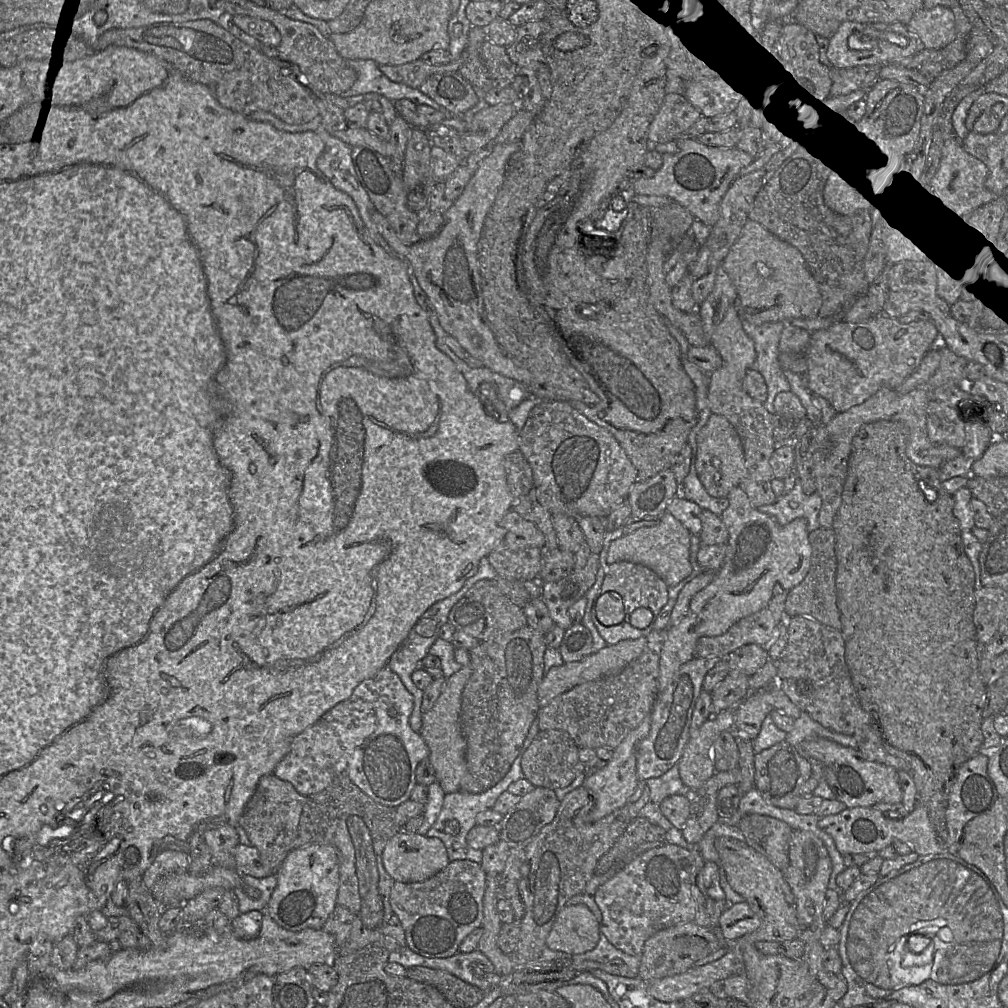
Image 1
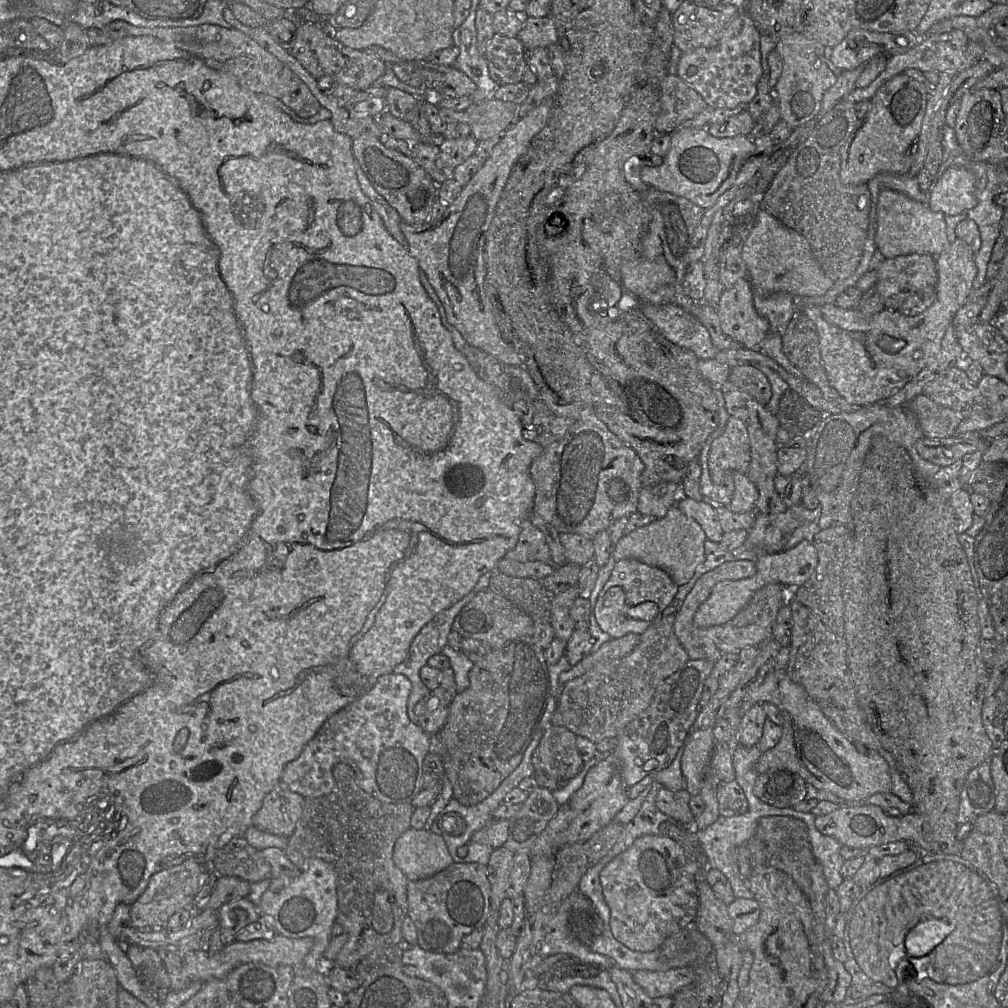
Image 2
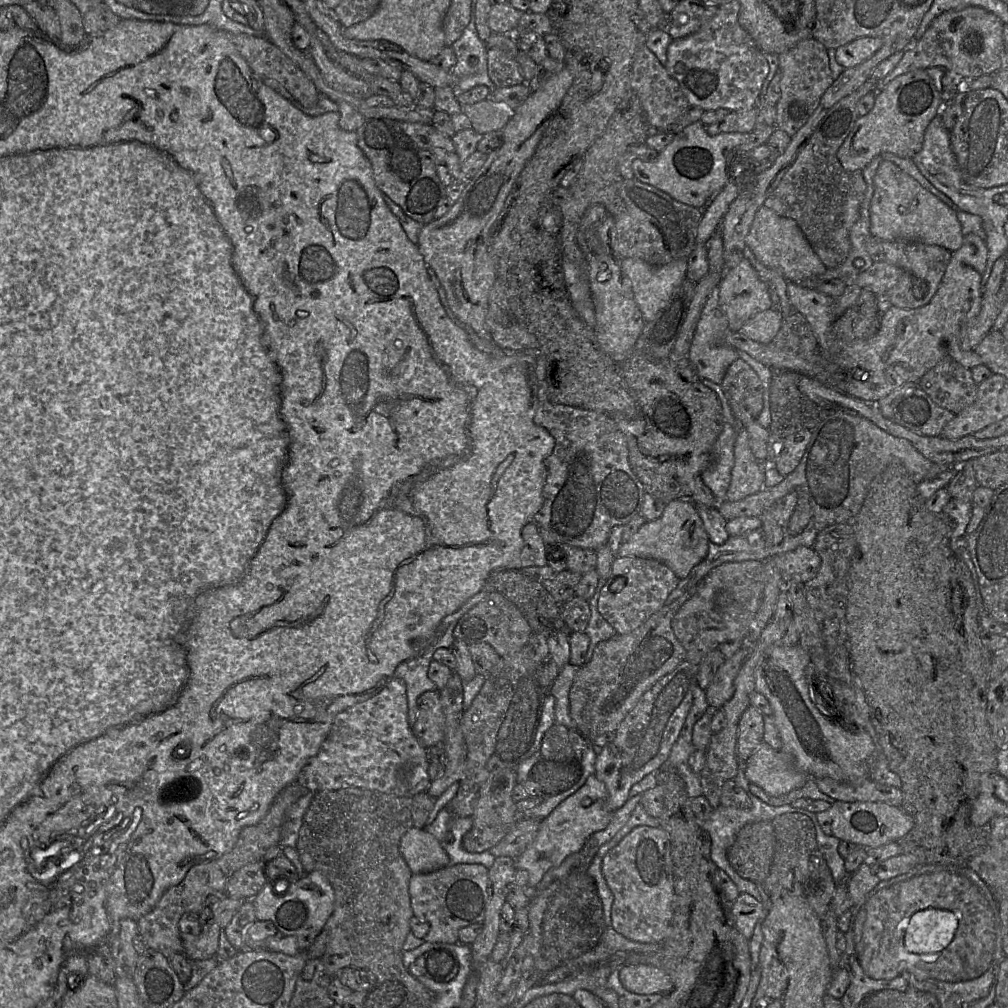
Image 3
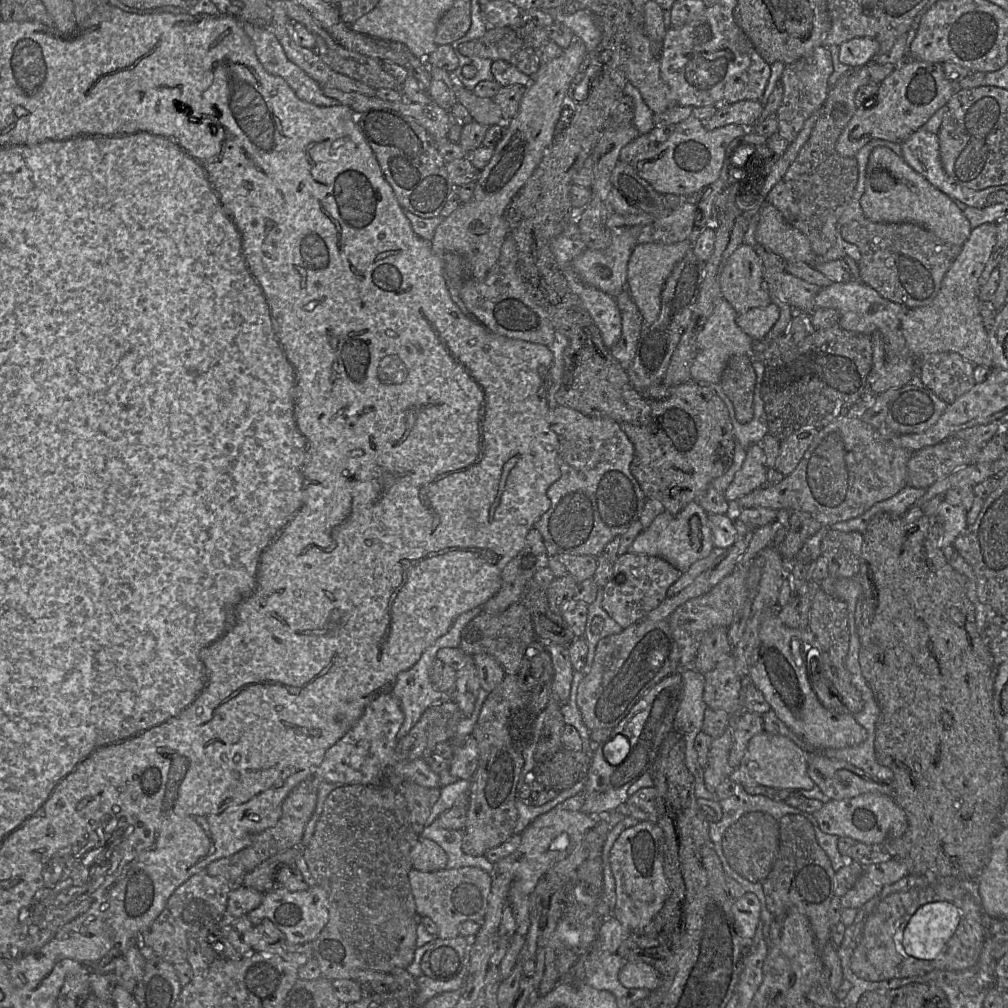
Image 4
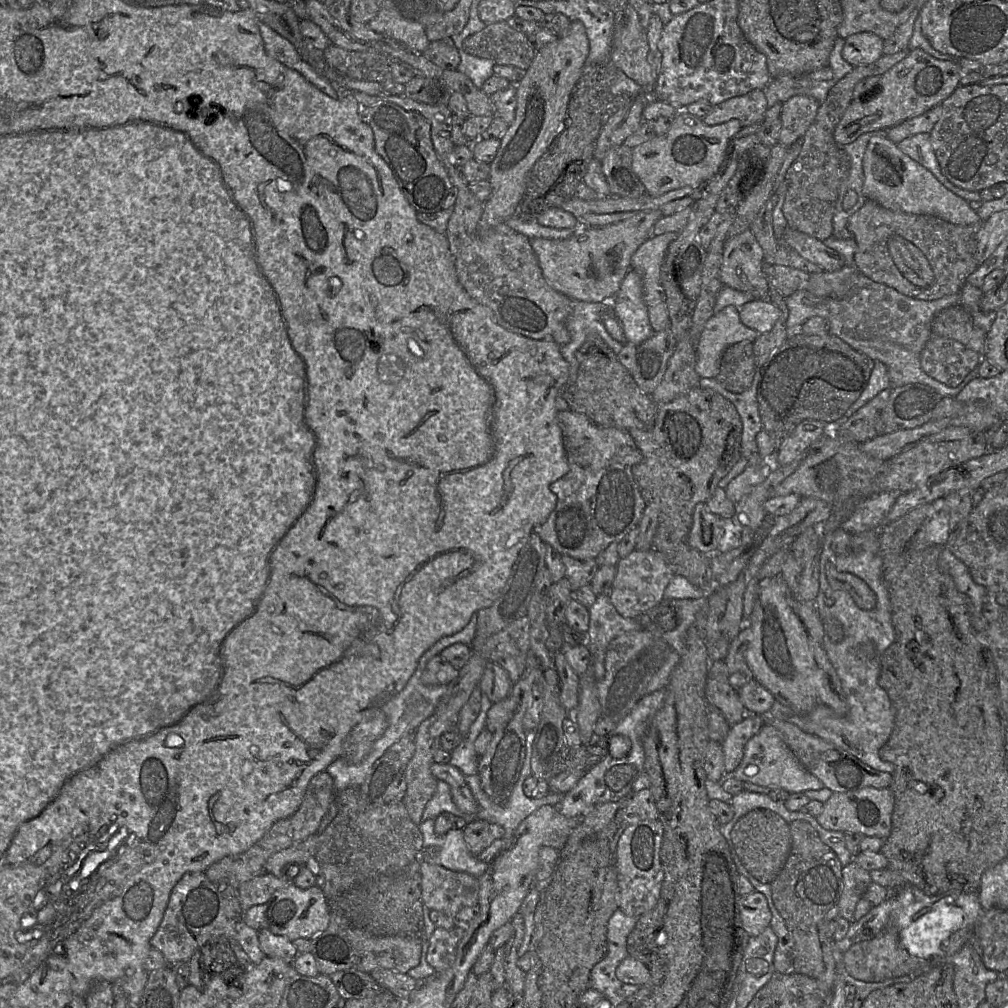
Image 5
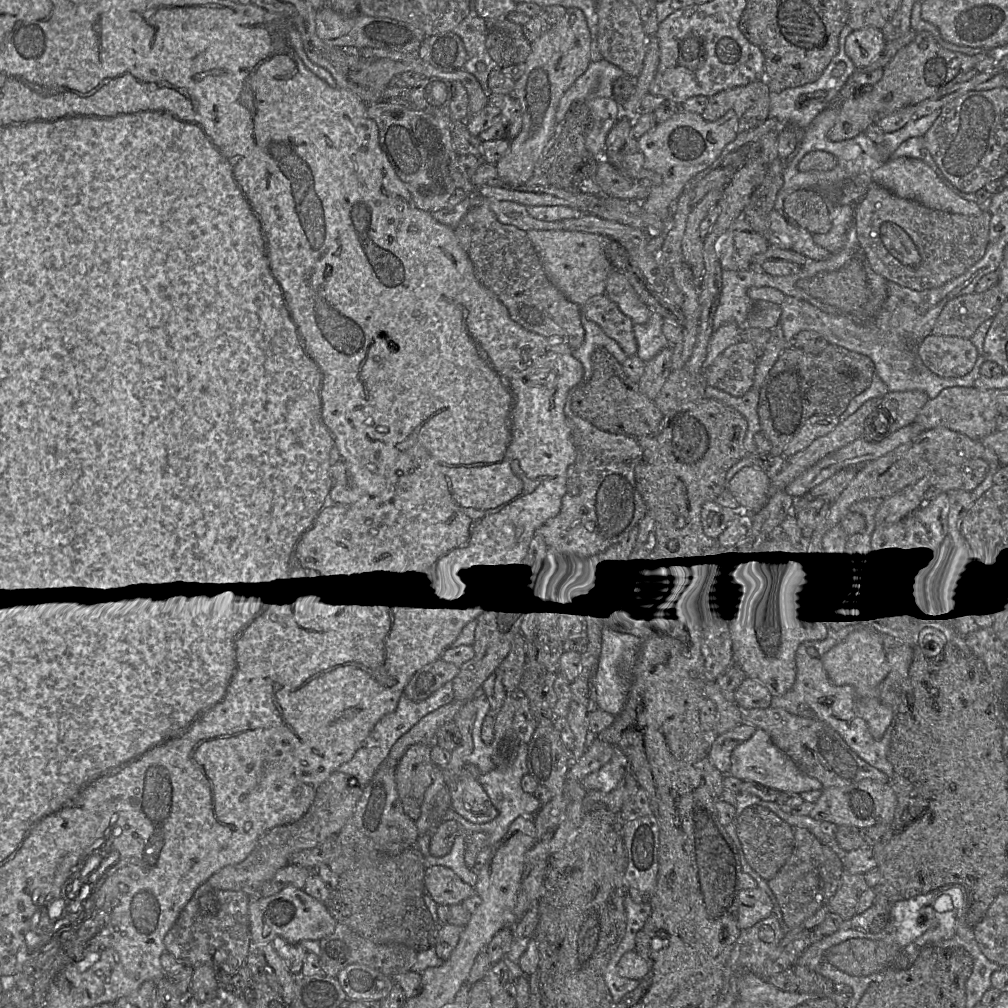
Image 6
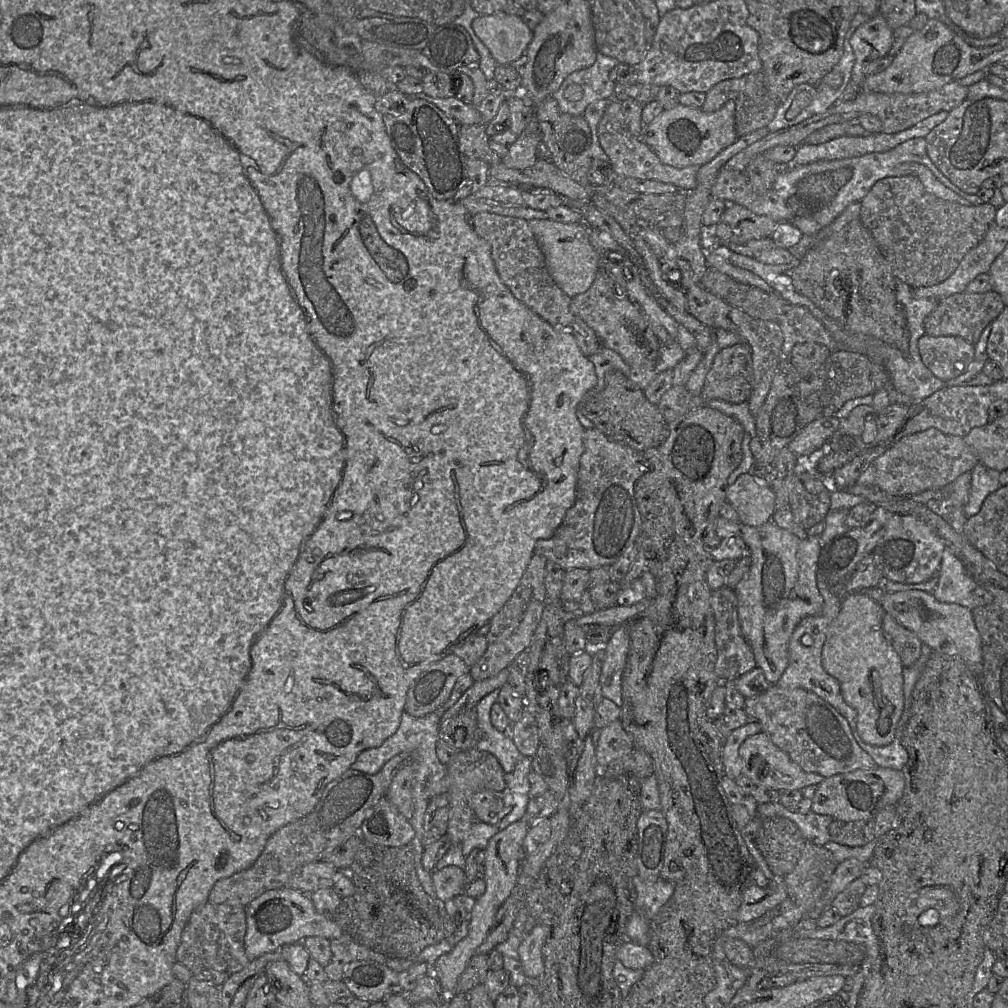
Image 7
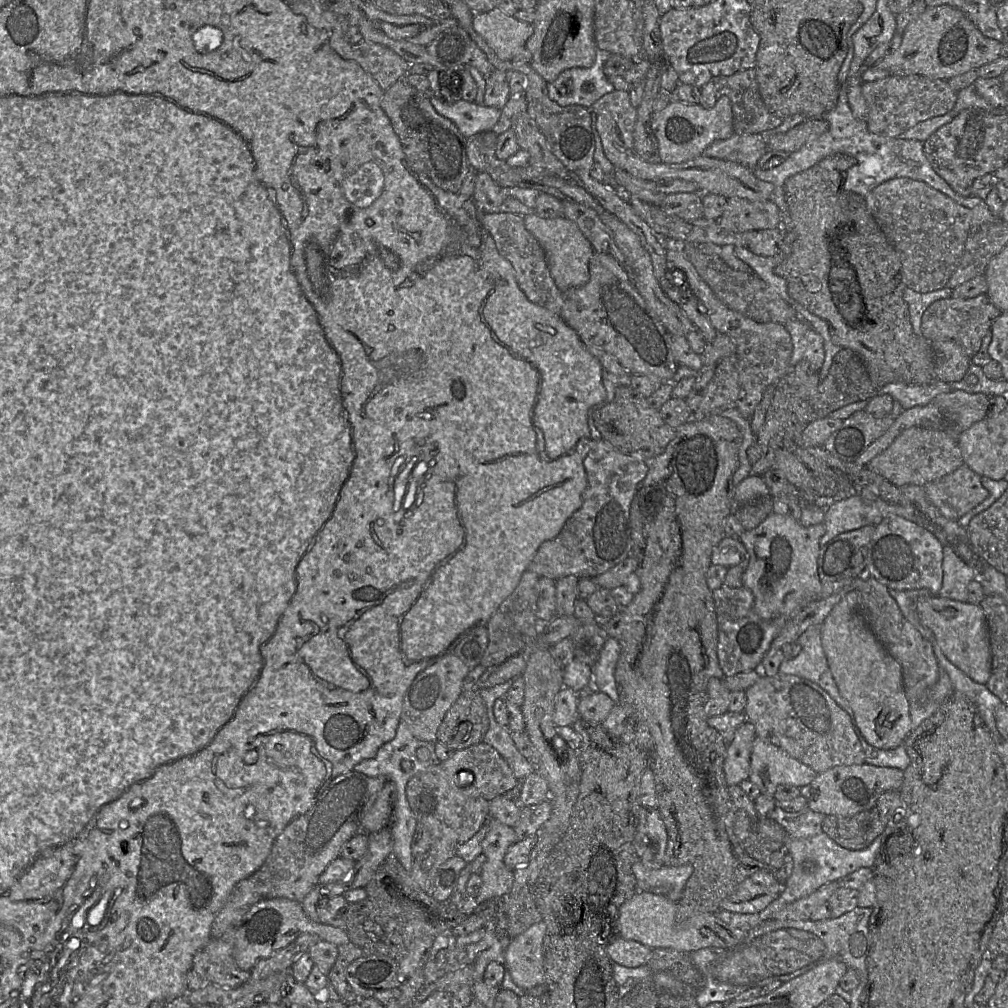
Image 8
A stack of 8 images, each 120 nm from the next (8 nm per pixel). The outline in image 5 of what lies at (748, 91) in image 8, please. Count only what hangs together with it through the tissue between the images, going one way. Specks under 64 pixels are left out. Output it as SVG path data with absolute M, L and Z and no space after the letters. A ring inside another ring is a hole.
M755 89L712 105L710 111L702 118L702 122L714 126L736 119L741 127L745 127L760 120L767 109L764 89Z

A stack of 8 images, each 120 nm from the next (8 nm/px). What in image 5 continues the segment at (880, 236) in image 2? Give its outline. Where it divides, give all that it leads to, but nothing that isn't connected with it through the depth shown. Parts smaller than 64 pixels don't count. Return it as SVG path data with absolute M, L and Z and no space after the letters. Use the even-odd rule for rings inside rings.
M871 137L863 158L863 173L864 196L886 209L931 215L960 226L979 225L982 222L966 200L948 190L928 169L901 152L897 144L888 138Z

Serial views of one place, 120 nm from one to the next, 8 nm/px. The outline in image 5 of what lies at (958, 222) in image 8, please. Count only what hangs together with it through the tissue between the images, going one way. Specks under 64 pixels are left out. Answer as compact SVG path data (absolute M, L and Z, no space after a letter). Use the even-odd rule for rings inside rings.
M866 199L865 204L850 217L848 222L848 230L853 234L853 239L855 240L857 245L857 250L854 259L855 266L858 268L858 270L861 271L862 274L866 275L871 280L889 286L903 295L906 295L914 299L926 301L937 300L945 296L960 294L963 286L967 282L967 278L971 275L971 273L975 271L975 269L978 266L976 260L976 250L977 250L976 236L979 229L980 224L970 226L960 226L949 223L943 219L931 215L920 215L900 211L892 211L882 207L880 204L869 199Z

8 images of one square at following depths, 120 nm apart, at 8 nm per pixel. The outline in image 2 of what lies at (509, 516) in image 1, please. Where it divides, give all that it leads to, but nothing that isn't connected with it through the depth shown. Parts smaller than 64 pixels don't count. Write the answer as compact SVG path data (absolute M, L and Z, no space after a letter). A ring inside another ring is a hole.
M528 518L521 521L520 527L516 546L503 558L519 562L550 562L550 552L544 534L534 527Z

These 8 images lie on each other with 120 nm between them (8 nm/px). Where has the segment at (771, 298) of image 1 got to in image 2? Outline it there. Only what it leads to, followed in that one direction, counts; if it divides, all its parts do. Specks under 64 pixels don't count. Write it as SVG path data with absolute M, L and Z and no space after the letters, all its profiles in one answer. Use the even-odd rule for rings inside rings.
M761 209L754 215L754 224L743 244L741 257L745 278L755 294L787 293L793 298L823 296L834 285L814 258L807 239Z

